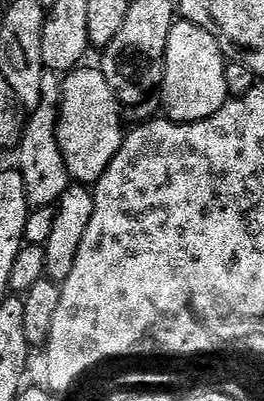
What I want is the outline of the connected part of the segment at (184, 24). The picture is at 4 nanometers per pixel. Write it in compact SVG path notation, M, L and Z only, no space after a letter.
M176 19L169 30L167 57L163 63L161 104L167 107L166 115L177 124L192 124L217 114L228 99L225 57L213 34L201 30L201 26L193 26L193 22Z

